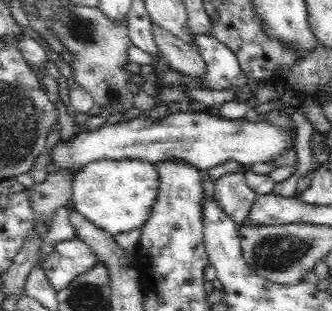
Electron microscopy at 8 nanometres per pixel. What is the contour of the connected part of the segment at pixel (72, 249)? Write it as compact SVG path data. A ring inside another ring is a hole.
M75 237L73 240L63 240L55 244L43 264L43 271L55 290L63 290L79 274L90 269L97 260L91 247Z

